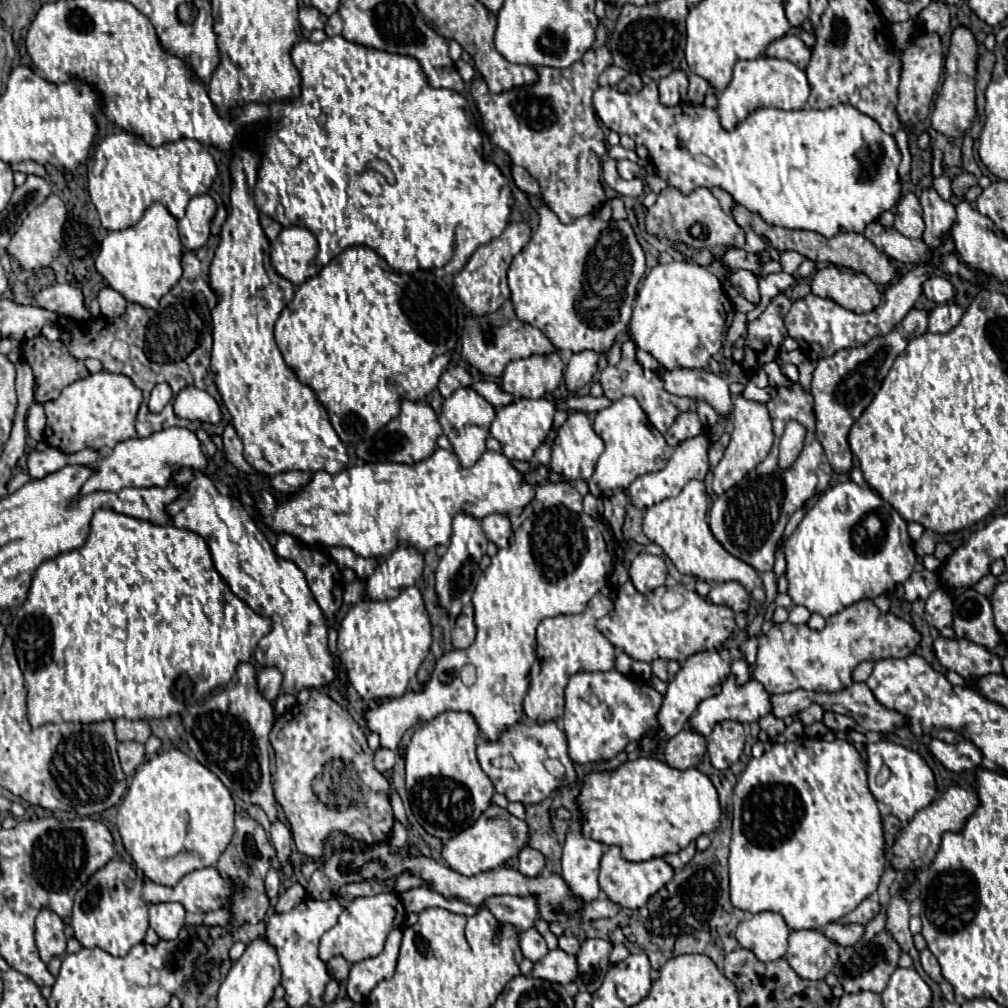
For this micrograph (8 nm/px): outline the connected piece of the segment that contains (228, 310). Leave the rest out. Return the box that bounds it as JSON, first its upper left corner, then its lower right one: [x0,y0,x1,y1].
[210,136,348,476]

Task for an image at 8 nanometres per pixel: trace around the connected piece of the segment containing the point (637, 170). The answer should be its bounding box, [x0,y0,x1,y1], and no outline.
[618,160,642,180]

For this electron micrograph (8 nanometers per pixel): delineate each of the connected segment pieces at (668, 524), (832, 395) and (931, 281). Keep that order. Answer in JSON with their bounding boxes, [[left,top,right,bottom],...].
[[642,480,766,606],[812,308,928,474],[922,276,956,304]]

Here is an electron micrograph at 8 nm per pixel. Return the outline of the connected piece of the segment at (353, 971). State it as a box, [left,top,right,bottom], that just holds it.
[348,928,402,1004]

